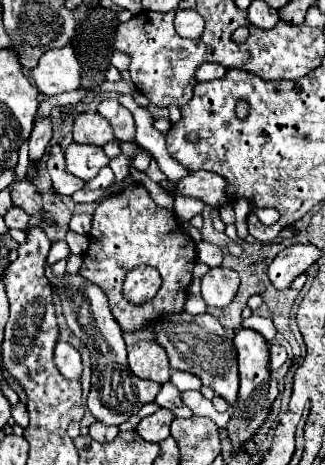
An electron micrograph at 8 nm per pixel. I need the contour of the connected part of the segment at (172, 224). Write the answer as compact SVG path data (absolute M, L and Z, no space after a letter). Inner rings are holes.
M133 183L119 193L105 197L97 205L89 239L91 245L83 255L83 267L79 273L107 293L111 313L123 331L139 331L145 323L151 323L159 315L183 311L187 289L193 279L191 271L197 263L197 247L171 209L159 207L141 183ZM139 265L155 267L163 279L163 287L151 303L135 305L123 297L123 281L127 271Z

